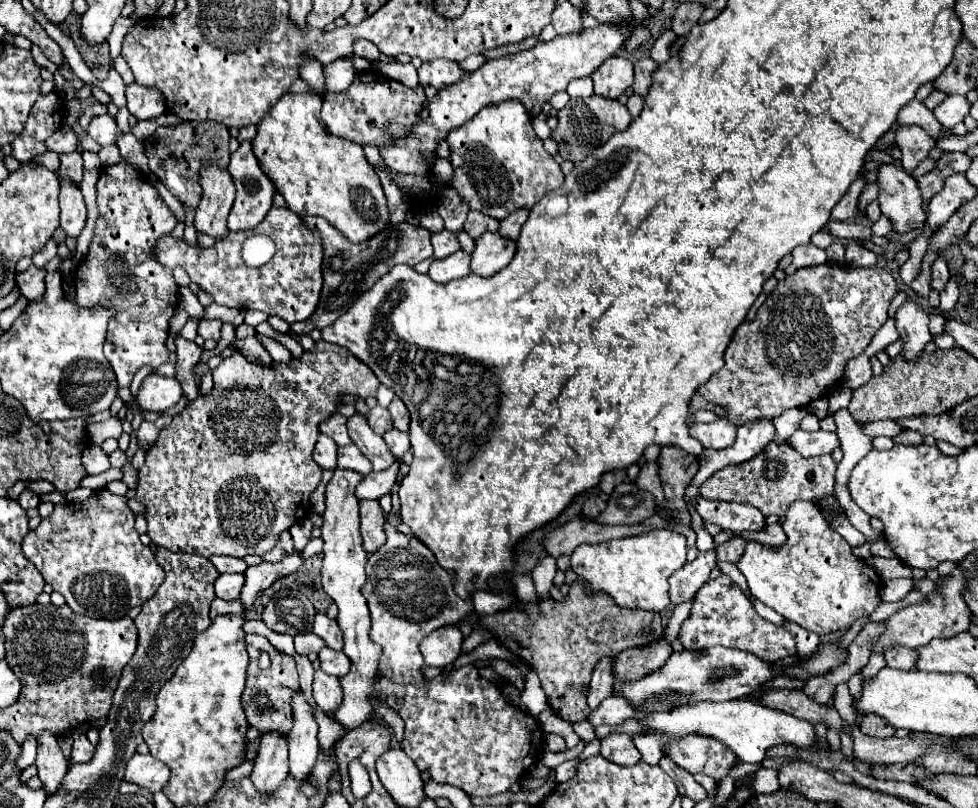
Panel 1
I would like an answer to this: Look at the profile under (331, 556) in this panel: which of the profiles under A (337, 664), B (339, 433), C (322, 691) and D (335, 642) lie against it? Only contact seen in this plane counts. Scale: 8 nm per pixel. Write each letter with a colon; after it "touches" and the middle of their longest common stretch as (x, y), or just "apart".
A: touches (350, 662)
B: apart
C: touches (342, 696)
D: touches (342, 633)

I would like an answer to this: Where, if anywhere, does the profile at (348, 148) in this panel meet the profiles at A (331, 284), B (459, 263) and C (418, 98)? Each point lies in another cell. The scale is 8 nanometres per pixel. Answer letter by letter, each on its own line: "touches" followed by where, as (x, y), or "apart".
A: touches (341, 232)
B: apart
C: touches (330, 131)

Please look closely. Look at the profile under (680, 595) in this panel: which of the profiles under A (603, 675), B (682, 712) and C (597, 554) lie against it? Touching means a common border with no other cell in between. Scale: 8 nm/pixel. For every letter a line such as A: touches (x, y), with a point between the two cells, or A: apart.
A: apart
B: apart
C: touches (668, 581)

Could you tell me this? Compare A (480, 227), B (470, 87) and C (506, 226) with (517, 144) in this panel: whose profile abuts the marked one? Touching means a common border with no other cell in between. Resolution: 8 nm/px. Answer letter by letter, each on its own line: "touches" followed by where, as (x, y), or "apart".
A: touches (485, 213)
B: touches (488, 105)
C: touches (514, 211)

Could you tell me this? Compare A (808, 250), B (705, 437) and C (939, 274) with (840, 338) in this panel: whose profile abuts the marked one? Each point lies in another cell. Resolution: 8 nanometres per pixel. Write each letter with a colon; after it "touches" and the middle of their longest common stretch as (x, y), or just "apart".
A: touches (812, 265)
B: touches (731, 422)
C: apart

